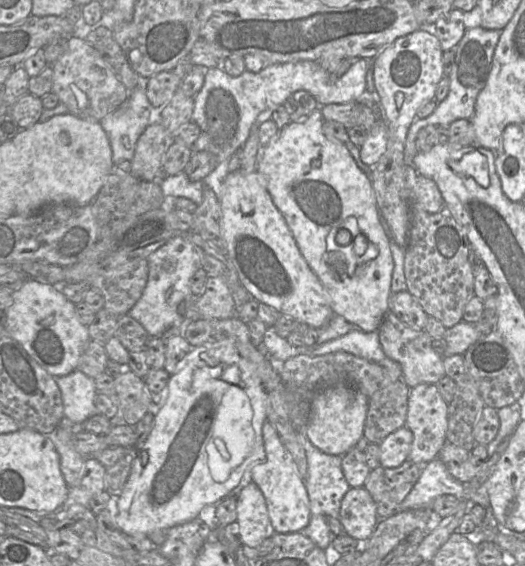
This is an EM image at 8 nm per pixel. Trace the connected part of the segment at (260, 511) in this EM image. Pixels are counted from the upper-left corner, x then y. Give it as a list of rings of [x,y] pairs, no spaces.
[[[253,481],[236,496],[239,539],[245,549],[256,549],[266,539],[270,522],[265,497]]]

